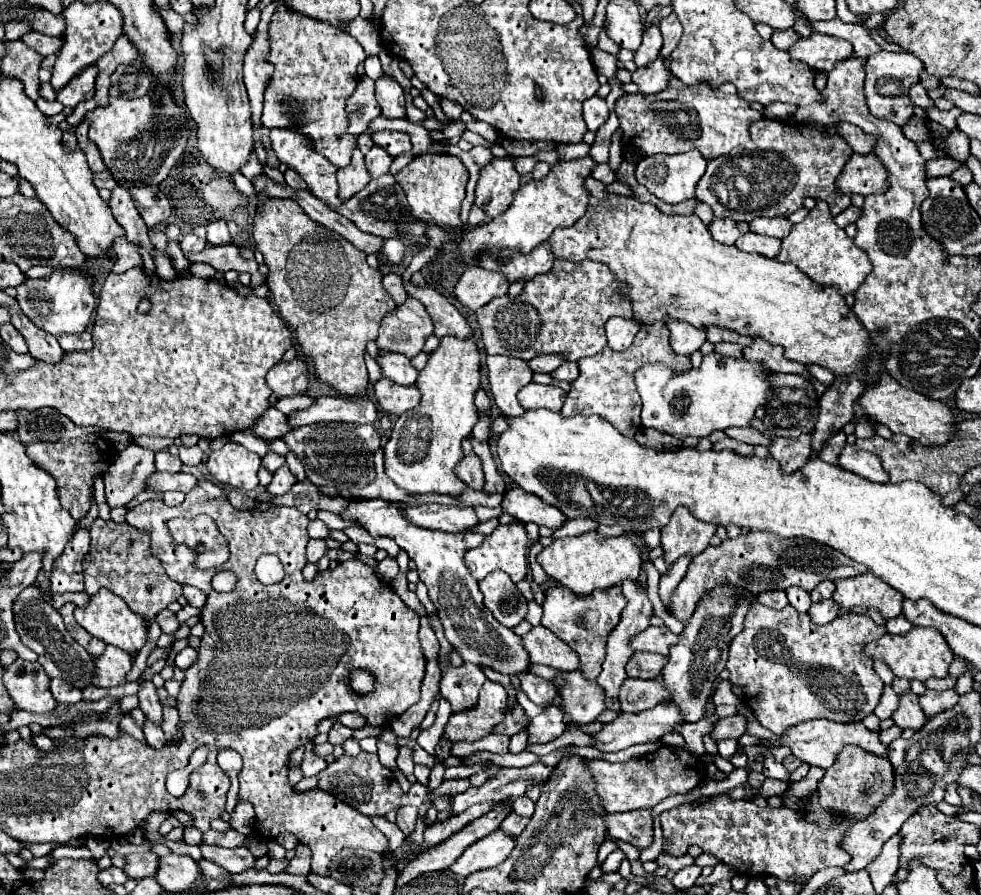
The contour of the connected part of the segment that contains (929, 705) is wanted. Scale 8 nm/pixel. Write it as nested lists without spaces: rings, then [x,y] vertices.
[[[926,690],[920,698],[920,708],[924,710],[924,714],[928,718],[950,710],[956,702],[958,702],[958,694],[954,690],[944,690],[944,692],[936,692],[936,690]]]

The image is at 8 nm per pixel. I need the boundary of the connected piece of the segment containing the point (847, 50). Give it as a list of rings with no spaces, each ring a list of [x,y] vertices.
[[[814,32],[810,38],[800,38],[788,54],[794,60],[808,64],[814,70],[830,72],[836,62],[846,60],[852,54],[852,44],[848,40],[840,40],[834,36]]]

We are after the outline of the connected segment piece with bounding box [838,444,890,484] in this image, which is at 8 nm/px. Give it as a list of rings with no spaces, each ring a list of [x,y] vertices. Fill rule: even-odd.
[[[846,444],[840,458],[838,458],[840,466],[844,470],[850,470],[870,482],[878,482],[878,484],[888,484],[890,476],[888,472],[884,472],[882,464],[880,464],[880,458],[876,454],[870,454],[870,452],[864,452],[856,446],[850,446]]]

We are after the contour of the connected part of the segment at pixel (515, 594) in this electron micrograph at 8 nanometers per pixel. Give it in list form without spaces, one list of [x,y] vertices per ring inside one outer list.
[[[492,572],[484,580],[478,582],[484,594],[484,606],[492,612],[492,616],[508,628],[520,624],[528,612],[526,598],[520,594],[516,584],[508,578],[508,574]]]

